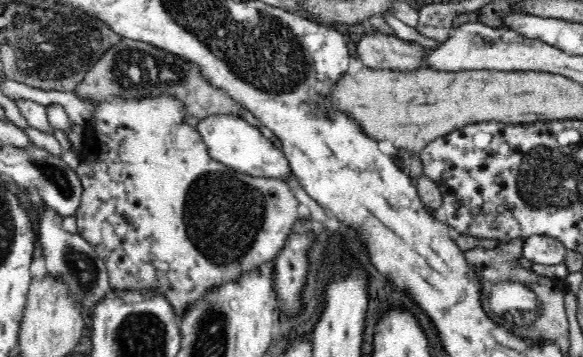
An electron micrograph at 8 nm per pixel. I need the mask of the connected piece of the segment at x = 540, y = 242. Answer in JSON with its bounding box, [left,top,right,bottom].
[523,235,567,265]

